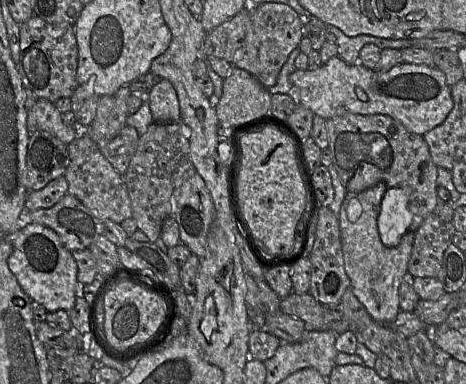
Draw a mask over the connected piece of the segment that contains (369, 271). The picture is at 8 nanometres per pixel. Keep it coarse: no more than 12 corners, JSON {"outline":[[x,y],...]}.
{"outline":[[384,182],[347,192],[338,220],[353,294],[378,323],[397,316],[415,232],[385,246]]}

